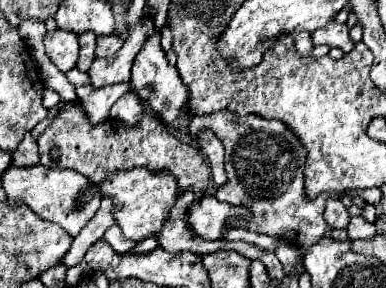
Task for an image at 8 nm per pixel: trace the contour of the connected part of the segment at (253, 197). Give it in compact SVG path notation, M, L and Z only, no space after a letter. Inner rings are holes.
M221 110L209 116L193 116L187 126L187 136L197 138L201 130L211 130L223 142L227 160L235 160L235 172L227 172L227 182L217 188L215 196L221 202L245 206L253 212L253 222L241 222L241 228L283 238L299 248L309 248L327 232L323 220L325 200L341 198L343 194L321 194L317 200L305 198L303 166L307 152L283 122L265 120L253 114L235 116Z

